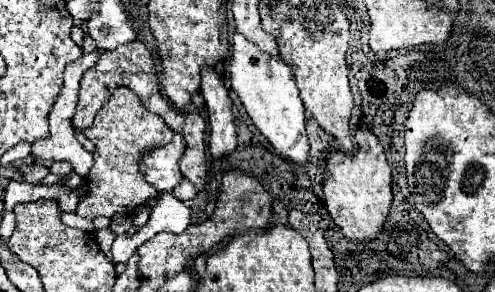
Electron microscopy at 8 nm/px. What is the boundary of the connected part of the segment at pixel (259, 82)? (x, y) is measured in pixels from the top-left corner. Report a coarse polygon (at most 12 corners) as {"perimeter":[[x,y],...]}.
{"perimeter":[[234,33],[230,81],[254,127],[308,165],[304,103],[280,55]]}

